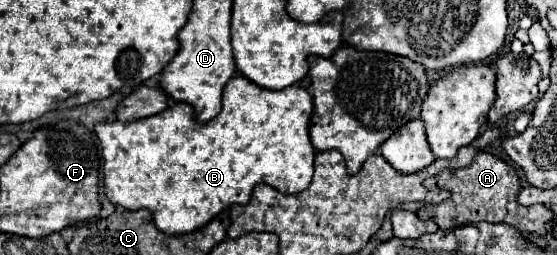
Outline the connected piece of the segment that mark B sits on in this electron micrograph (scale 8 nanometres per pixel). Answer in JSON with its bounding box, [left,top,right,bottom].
[94,76,314,234]

